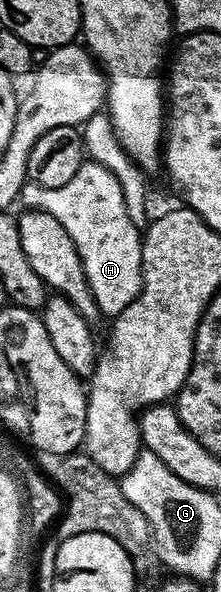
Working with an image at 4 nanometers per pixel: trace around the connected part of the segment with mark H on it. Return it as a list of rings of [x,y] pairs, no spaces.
[[[87,159],[76,170],[72,182],[64,186],[42,188],[27,183],[22,190],[21,203],[27,209],[47,212],[68,230],[68,238],[76,242],[88,286],[96,298],[99,313],[113,318],[125,310],[142,292],[143,233],[128,218],[120,182],[103,164]]]

